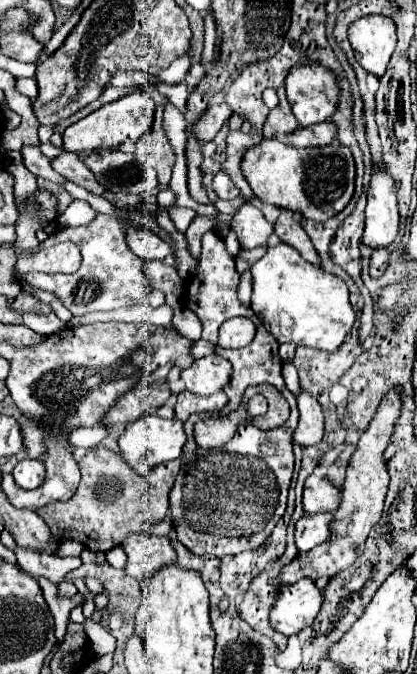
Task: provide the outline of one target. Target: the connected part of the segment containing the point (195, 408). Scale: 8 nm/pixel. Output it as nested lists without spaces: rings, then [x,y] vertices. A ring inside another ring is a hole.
[[[181,391],[177,395],[177,403],[175,403],[175,415],[181,421],[187,421],[189,415],[193,413],[211,413],[211,411],[221,411],[225,405],[229,403],[225,393],[217,393],[213,397],[201,397],[201,395],[193,395],[189,391]]]

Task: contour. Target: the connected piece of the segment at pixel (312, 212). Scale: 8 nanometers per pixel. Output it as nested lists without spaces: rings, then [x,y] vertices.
[[[265,139],[251,147],[241,163],[241,171],[249,181],[255,197],[263,203],[303,213],[311,221],[327,221],[347,207],[355,191],[355,161],[347,147],[335,145],[297,149],[279,139]]]

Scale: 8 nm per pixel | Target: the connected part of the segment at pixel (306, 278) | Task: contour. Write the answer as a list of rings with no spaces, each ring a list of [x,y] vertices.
[[[287,243],[269,247],[251,267],[253,297],[251,309],[279,343],[295,343],[323,351],[335,351],[351,333],[355,311],[349,303],[349,289],[343,279],[311,265]]]

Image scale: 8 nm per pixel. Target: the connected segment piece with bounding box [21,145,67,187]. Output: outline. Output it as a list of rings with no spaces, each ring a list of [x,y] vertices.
[[[29,145],[29,147],[23,149],[21,155],[23,155],[25,167],[27,167],[33,175],[43,177],[43,179],[47,179],[47,181],[55,181],[55,183],[59,183],[59,185],[63,185],[63,187],[67,185],[67,179],[61,177],[55,169],[51,169],[51,161],[49,161],[37,147]]]

